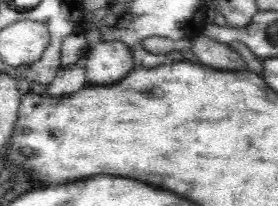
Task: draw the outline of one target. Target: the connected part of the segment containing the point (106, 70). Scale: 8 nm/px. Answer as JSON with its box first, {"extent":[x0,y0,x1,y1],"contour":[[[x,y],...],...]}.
{"extent":[86,41,135,85],"contour":[[[101,41],[91,49],[86,61],[86,82],[108,85],[135,67],[133,53],[124,41]]]}

